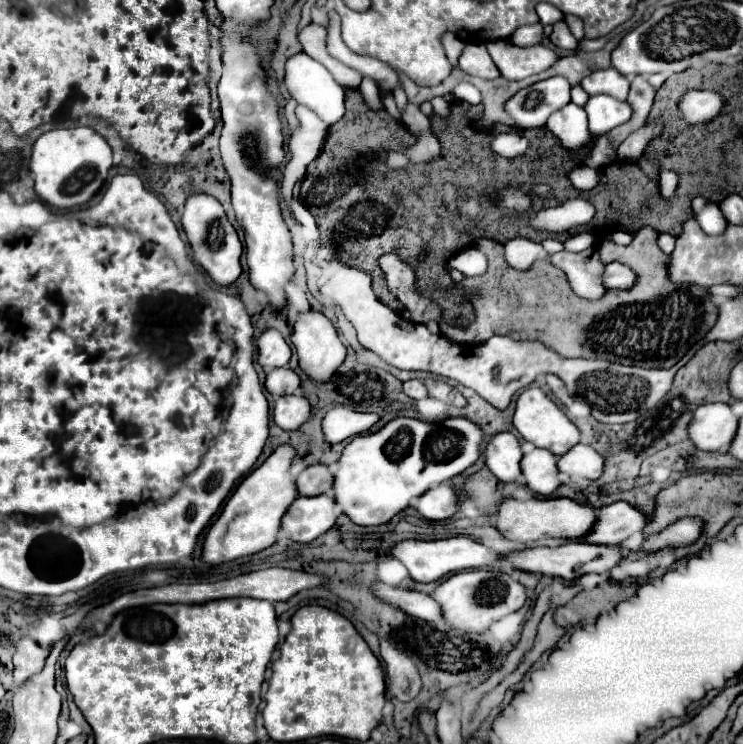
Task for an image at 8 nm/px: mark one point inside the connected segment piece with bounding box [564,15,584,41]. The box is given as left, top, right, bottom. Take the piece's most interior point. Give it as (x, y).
(575, 25)

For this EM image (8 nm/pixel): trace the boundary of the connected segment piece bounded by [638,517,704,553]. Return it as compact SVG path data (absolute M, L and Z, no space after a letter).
M680 517L678 521L674 521L666 529L644 537L638 551L640 553L656 553L666 547L678 549L678 547L692 545L702 535L702 529L704 529L704 525L702 525L700 517Z

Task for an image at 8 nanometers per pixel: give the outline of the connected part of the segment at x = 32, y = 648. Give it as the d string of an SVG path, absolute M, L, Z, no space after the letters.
M20 637L16 641L16 653L12 657L16 685L22 685L30 675L38 673L44 667L46 657L48 657L48 651L42 645L38 645L30 637Z

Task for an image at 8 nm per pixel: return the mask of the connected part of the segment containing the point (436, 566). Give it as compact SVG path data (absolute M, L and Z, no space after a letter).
M452 537L452 539L442 539L442 541L420 541L420 539L406 539L398 541L390 547L390 555L398 561L402 561L410 573L410 577L418 583L430 583L438 581L450 573L464 571L464 569L474 569L474 567L484 567L490 563L500 561L500 553L492 551L480 543L474 543L470 537Z

